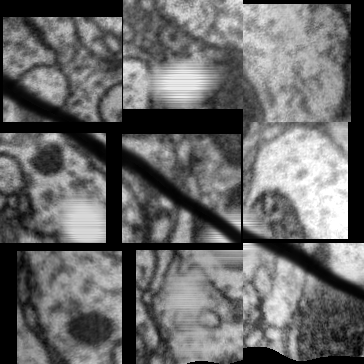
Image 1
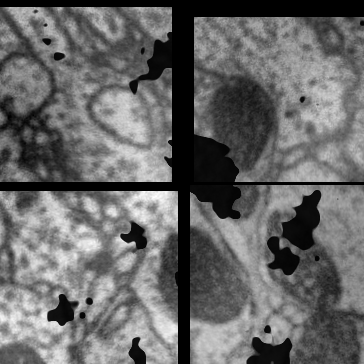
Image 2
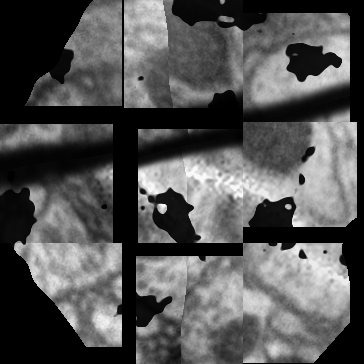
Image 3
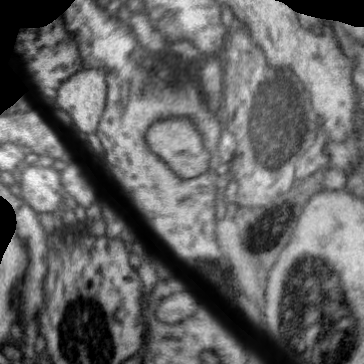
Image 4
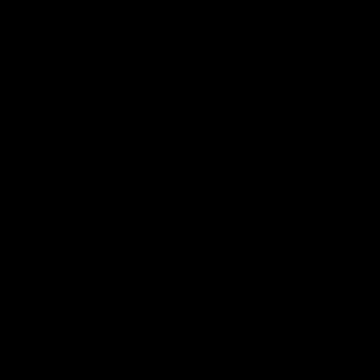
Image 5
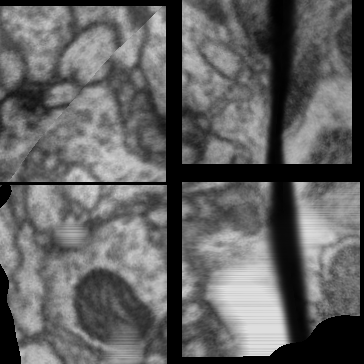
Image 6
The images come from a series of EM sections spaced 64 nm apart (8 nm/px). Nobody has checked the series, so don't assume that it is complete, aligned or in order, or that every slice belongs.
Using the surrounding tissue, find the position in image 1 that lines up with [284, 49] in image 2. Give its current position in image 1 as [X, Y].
[267, 17]

